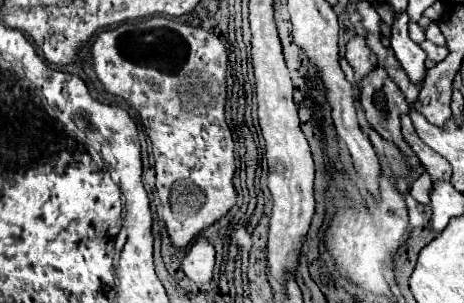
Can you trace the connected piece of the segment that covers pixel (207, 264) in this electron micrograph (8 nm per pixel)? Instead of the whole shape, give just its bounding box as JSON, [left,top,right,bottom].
[181,238,215,284]

